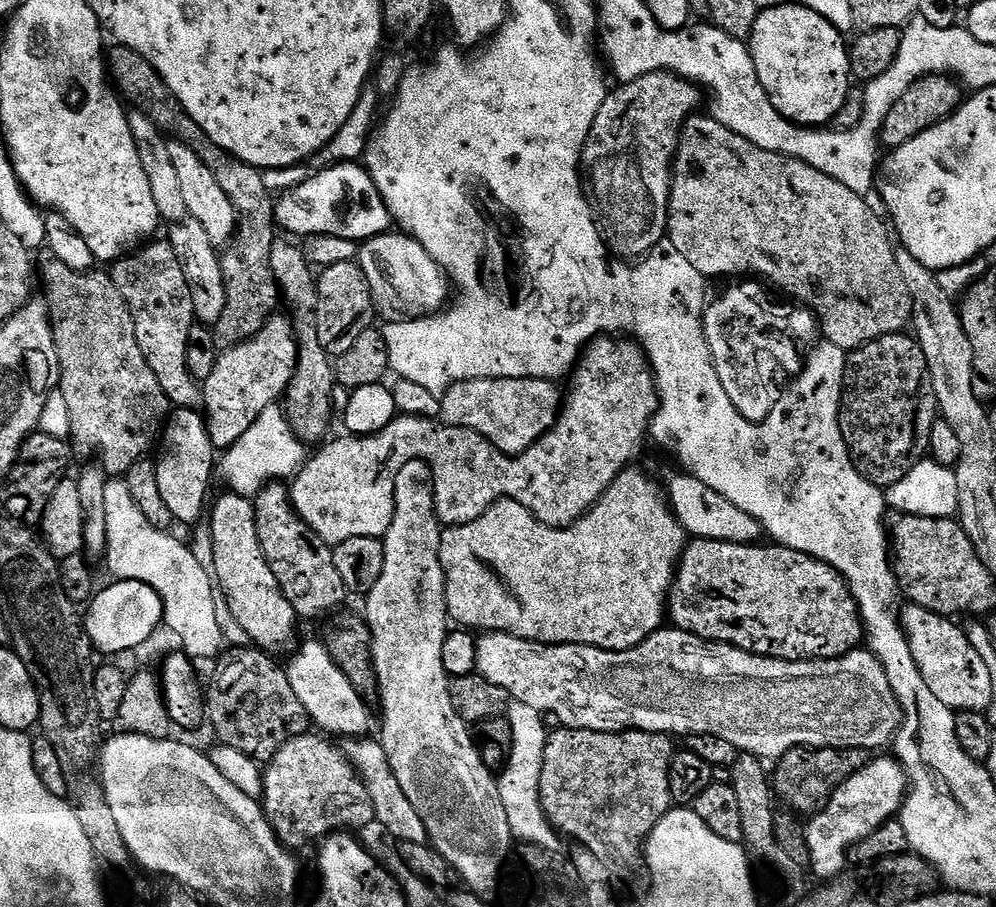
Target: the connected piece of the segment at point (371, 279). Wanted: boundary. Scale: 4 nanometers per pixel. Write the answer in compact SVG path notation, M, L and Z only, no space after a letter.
M389 230L383 236L363 241L359 248L358 263L366 274L372 304L376 308L376 316L382 318L381 321L393 324L421 320L423 316L435 316L449 303L449 277L439 262L426 254L424 247L413 236Z

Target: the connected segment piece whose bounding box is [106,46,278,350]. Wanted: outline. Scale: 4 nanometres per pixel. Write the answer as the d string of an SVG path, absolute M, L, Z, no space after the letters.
M112 46L106 52L106 71L114 85L115 91L137 112L146 114L154 126L165 137L182 142L202 158L206 170L214 174L218 186L230 198L230 202L236 207L240 217L236 226L236 234L231 244L223 249L220 257L220 265L224 271L224 290L226 304L222 310L221 317L214 325L216 347L220 350L233 348L235 344L246 342L266 326L269 316L273 315L272 308L278 304L278 285L274 278L274 270L270 262L272 246L278 239L278 225L274 215L274 196L268 192L263 181L263 171L234 158L222 146L218 146L186 114L186 110L178 102L178 98L166 86L166 82L134 50L123 46Z

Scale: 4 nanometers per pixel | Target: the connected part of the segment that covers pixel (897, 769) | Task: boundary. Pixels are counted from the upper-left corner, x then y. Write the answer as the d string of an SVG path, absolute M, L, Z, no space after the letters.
M869 759L868 765L858 770L830 798L830 802L816 816L807 821L808 829L804 832L804 840L808 843L808 852L812 855L812 872L820 882L831 882L845 875L844 867L848 864L848 855L852 848L859 849L870 834L874 834L887 820L893 819L904 806L906 795L906 777L900 761Z

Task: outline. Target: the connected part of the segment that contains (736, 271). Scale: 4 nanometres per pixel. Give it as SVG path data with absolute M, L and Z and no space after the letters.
M700 115L689 116L681 128L680 142L672 166L673 182L672 193L668 196L666 238L672 243L674 250L678 250L678 254L683 254L686 257L686 262L690 262L690 266L694 266L694 270L698 270L706 278L712 278L712 276L759 278L765 285L775 289L777 293L779 293L778 291L785 292L789 296L785 296L789 301L808 309L816 317L816 323L823 339L829 344L838 346L846 354L854 351L855 348L866 346L886 334L904 332L909 327L912 318L912 299L900 273L896 257L898 248L890 235L889 225L885 223L882 216L882 221L880 221L879 214L868 205L869 201L863 196L854 194L854 190L850 190L850 186L842 186L842 182L834 182L834 178L830 178L830 174L822 174L822 170L814 170L814 166L810 166L798 158L762 150L758 146L754 146L754 142L746 142L746 138L742 138L742 134L734 134L734 130L722 126L722 122L715 120L712 115Z

